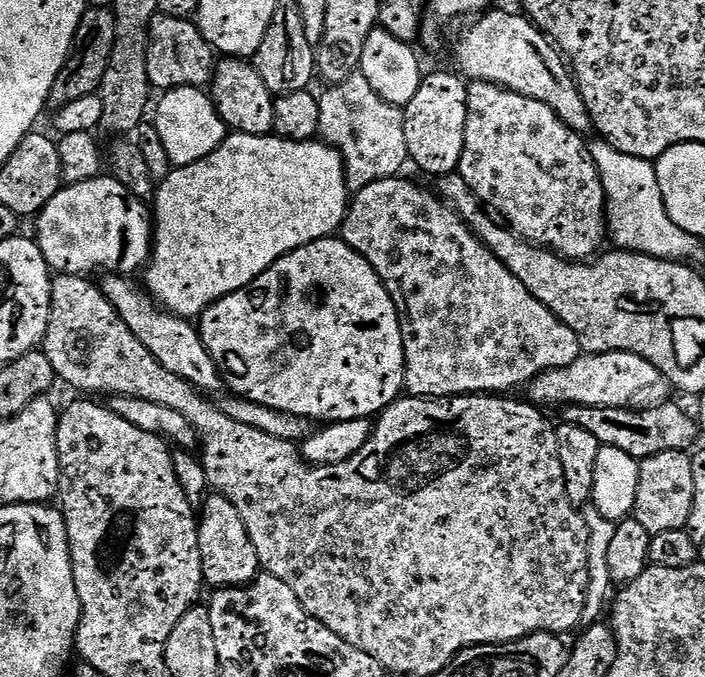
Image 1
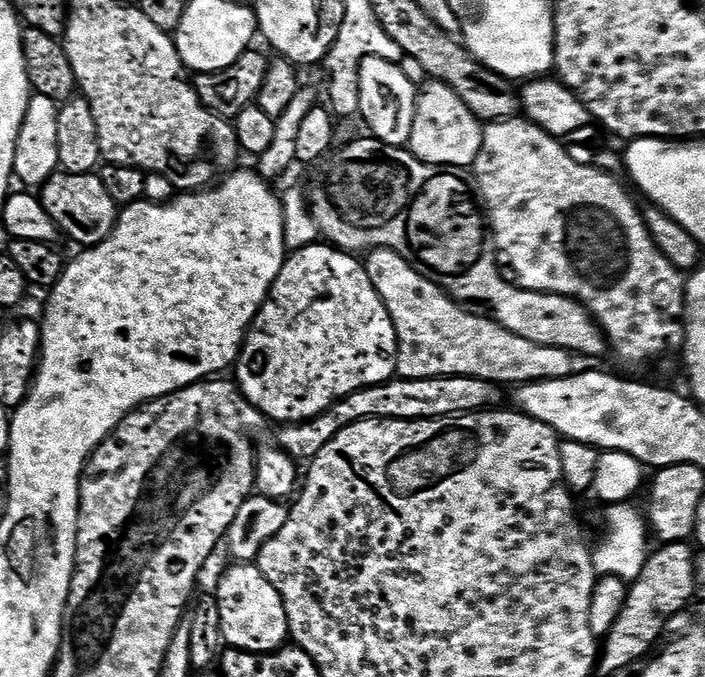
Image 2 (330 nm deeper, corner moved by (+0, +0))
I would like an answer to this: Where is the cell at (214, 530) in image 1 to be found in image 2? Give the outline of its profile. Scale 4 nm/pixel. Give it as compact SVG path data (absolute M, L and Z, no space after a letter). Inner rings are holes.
M236 562L224 572L224 577L216 584L214 595L218 602L218 614L222 622L224 644L230 648L237 648L243 652L276 652L285 647L289 639L286 606L266 582L262 570L252 562Z

